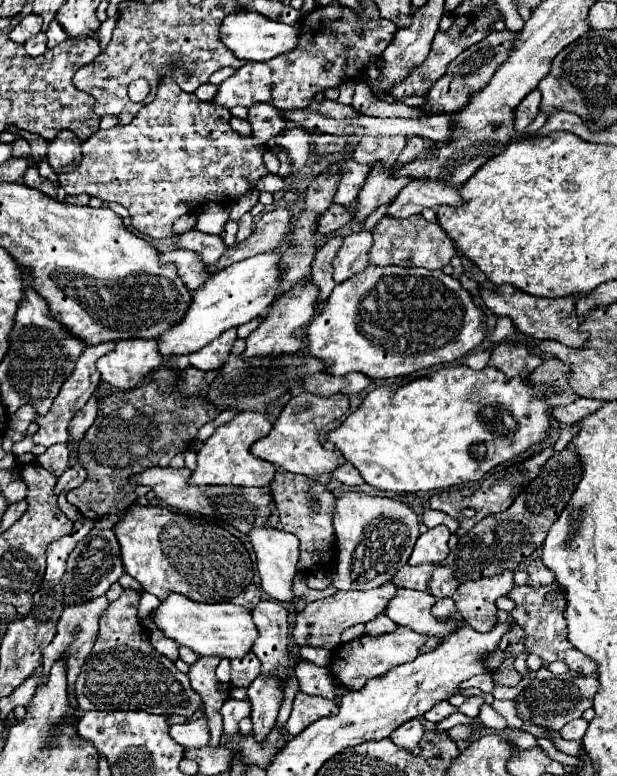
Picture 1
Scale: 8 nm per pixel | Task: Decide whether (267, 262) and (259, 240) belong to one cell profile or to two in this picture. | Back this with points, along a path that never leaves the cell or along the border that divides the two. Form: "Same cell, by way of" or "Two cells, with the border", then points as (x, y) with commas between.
Two cells, with the border (210, 275), (216, 274), (237, 262), (241, 262), (241, 260), (281, 248)

